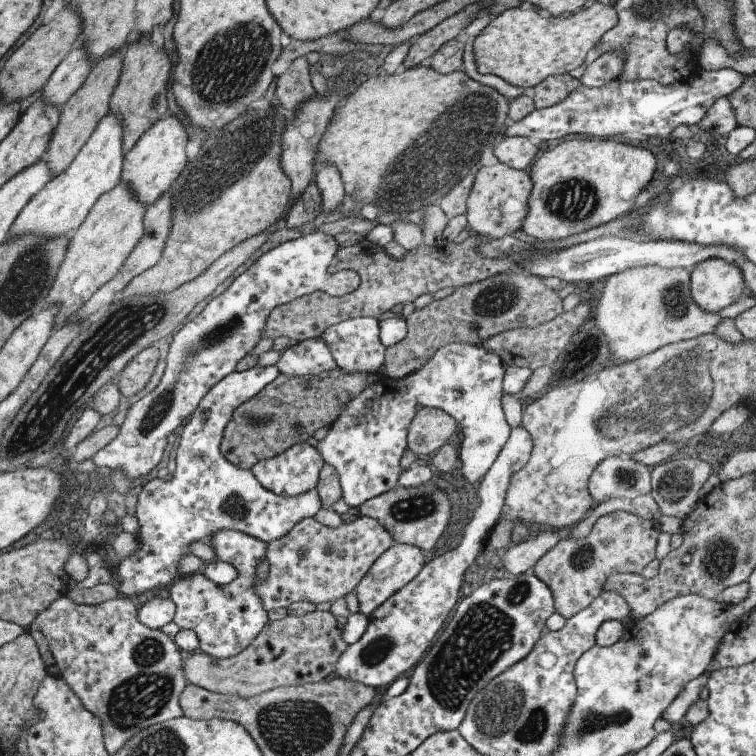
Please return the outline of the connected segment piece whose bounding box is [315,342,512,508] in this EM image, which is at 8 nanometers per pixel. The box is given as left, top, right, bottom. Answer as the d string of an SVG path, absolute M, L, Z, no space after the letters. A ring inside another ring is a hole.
M446 344L442 346L420 370L401 379L382 378L380 382L370 384L358 396L354 396L348 406L340 412L338 420L330 425L324 440L319 440L316 450L320 452L325 464L332 464L338 470L339 481L343 490L343 498L350 508L358 508L381 494L390 492L398 485L402 474L400 458L407 449L408 430L414 416L424 407L440 409L449 414L462 427L462 444L459 448L460 470L463 478L475 483L484 475L496 457L500 454L504 443L511 433L511 426L506 422L501 400L503 378L506 366L494 352L486 352L486 348L475 344Z

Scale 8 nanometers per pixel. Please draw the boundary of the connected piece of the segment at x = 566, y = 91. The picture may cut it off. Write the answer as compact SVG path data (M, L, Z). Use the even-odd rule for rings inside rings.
M568 73L546 78L534 87L533 101L535 108L548 108L548 106L554 106L554 104L566 100L580 86L580 83L581 80L572 77Z

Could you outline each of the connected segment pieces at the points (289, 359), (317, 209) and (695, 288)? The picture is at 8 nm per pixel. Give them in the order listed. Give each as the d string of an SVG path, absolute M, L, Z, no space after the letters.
M319 337L302 340L281 351L277 366L282 376L318 375L339 368L326 342Z
M310 180L308 188L292 202L288 214L286 215L285 226L288 228L298 228L302 224L316 220L322 212L322 198L316 181Z
M710 258L691 273L690 296L704 312L718 314L744 296L744 276L738 262Z

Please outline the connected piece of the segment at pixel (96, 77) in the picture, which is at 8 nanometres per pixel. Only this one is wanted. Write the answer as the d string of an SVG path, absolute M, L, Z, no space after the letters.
M124 49L100 59L100 62L92 67L84 84L70 96L70 100L61 108L58 126L54 130L54 136L52 136L44 156L44 162L48 164L48 168L52 172L52 180L56 176L60 176L72 164L72 160L76 158L78 152L84 148L84 144L94 134L100 120L110 111L110 98L112 98L112 92L120 80L120 74L122 74Z

